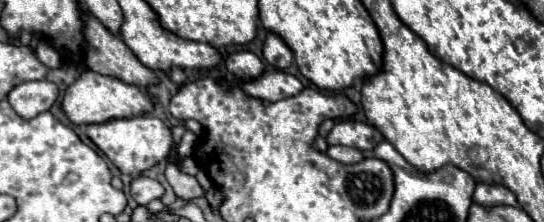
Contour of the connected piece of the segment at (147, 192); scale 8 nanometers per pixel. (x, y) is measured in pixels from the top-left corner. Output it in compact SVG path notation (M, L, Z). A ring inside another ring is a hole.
M137 176L133 178L131 182L131 198L137 202L137 204L149 204L151 200L155 198L161 198L163 196L163 186L153 180L153 178L147 178L147 176Z

